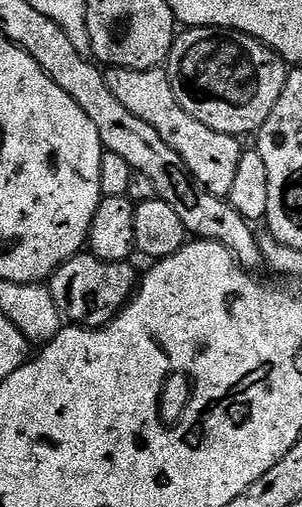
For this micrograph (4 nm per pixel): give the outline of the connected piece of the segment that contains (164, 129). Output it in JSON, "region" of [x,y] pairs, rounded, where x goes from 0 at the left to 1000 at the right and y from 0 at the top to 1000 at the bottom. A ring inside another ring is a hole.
{"region":[[[543,132],[437,142],[417,134],[368,134],[344,144],[354,170],[447,233],[474,233],[487,249],[513,249],[513,264],[553,280],[593,304],[613,337],[672,375],[699,383],[752,391],[765,383],[765,365],[778,359],[778,341],[791,335],[791,312],[805,298],[801,278],[765,264],[738,264],[725,256],[699,256],[672,249],[579,193],[566,178],[556,140]]]}

